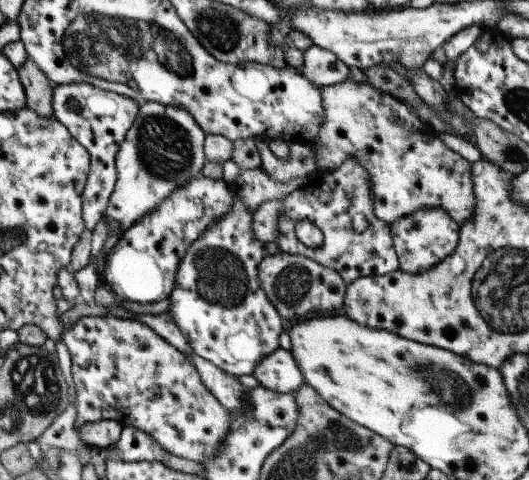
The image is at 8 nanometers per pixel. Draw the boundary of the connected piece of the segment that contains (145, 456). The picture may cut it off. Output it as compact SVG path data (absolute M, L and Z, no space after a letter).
M123 428L114 443L114 457L123 462L161 462L169 455L147 435L134 428Z

